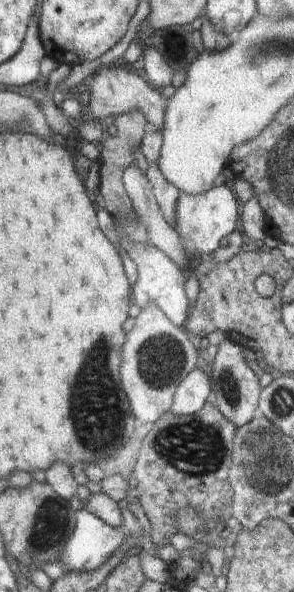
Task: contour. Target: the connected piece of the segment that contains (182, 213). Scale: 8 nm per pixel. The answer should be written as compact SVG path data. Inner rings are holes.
M220 181L209 192L190 195L180 193L175 208L175 230L183 243L187 256L212 254L220 247L221 239L239 229L241 203L236 199L231 185Z

